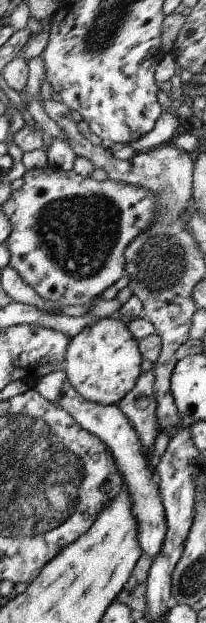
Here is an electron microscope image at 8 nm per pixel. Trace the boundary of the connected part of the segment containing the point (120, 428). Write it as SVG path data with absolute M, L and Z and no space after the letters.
M54 371L48 373L47 376L40 377L35 387L41 397L48 398L56 406L63 407L89 433L97 434L97 437L108 445L133 500L133 517L137 518L137 537L140 540L141 549L153 559L163 548L168 524L164 504L160 497L156 468L151 465L149 453L141 445L139 435L133 429L132 422L125 417L124 411L118 404L103 405L83 397L69 381L68 374L64 371Z

